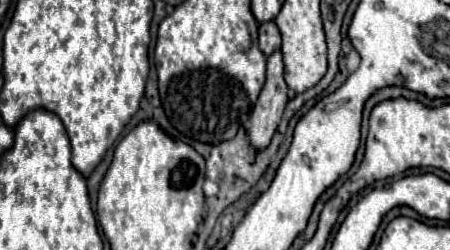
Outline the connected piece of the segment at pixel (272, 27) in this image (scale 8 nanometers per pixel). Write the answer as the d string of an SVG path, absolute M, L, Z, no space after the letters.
M275 22L259 24L259 48L265 56L269 56L281 48L281 32Z

